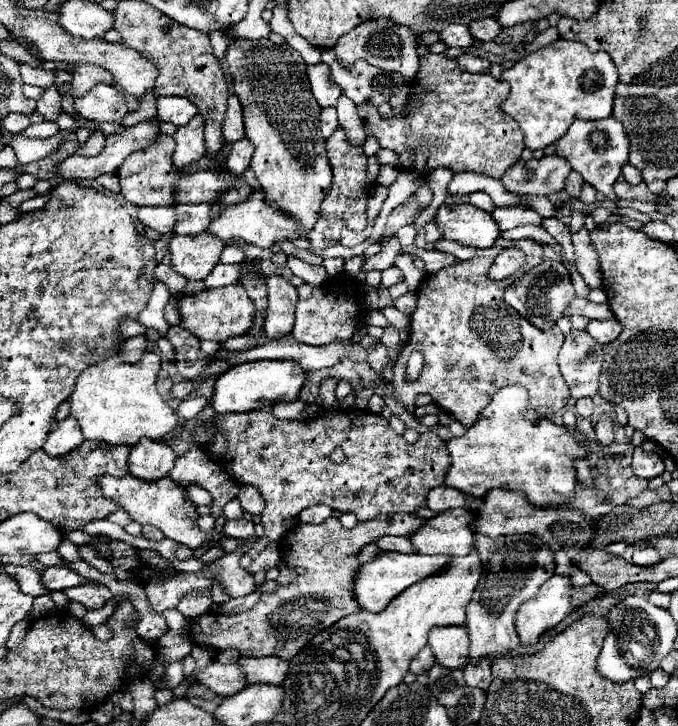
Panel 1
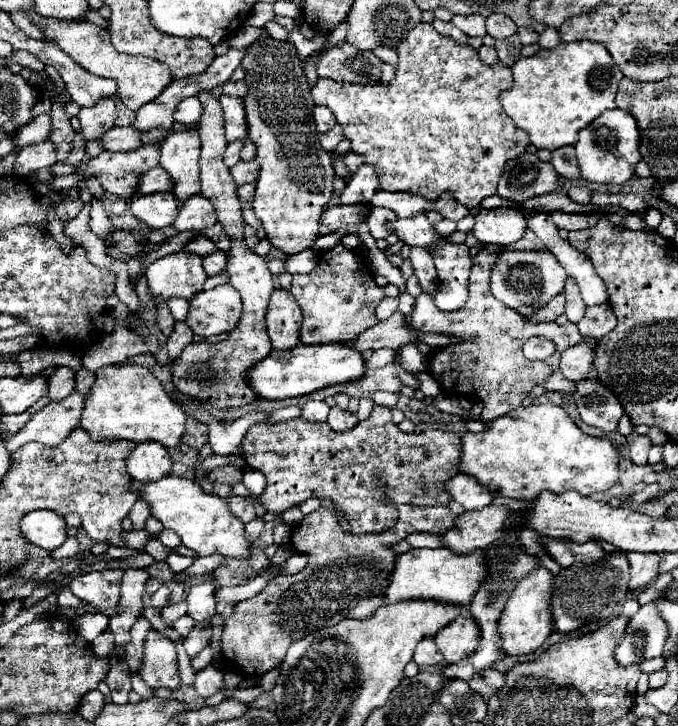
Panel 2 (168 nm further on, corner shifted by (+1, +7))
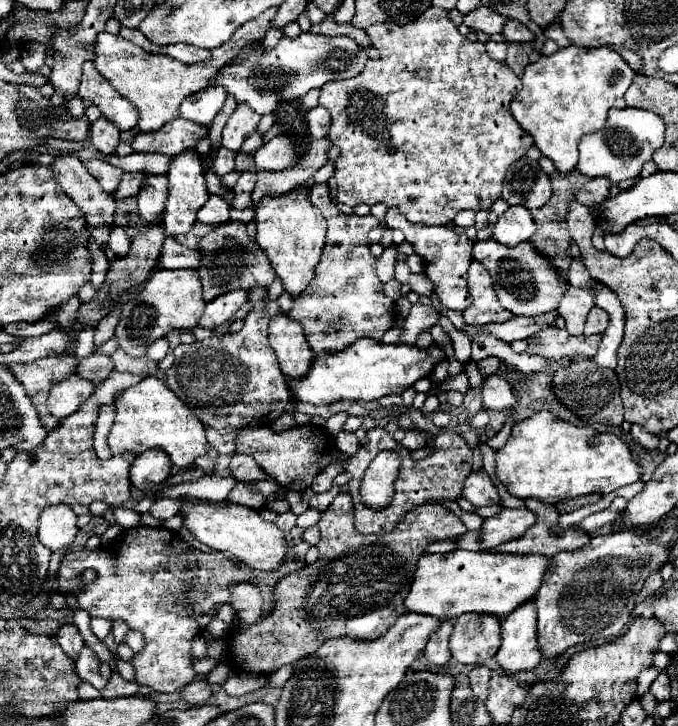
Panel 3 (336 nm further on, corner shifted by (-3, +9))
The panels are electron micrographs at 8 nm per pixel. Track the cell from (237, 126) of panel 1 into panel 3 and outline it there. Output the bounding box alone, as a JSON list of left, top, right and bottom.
[222,103,262,153]

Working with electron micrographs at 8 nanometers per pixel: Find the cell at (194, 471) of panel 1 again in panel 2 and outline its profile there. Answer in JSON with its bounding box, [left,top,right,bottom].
[210,467,242,485]

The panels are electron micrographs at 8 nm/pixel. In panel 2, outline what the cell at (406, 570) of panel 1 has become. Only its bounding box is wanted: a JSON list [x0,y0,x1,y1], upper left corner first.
[388,547,486,607]

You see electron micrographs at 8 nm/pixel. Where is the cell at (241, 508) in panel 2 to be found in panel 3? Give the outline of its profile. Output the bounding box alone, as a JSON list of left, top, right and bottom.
[228,483,266,509]

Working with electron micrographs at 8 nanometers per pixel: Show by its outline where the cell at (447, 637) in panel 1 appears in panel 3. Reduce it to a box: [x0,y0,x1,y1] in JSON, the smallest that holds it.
[450,613,500,665]

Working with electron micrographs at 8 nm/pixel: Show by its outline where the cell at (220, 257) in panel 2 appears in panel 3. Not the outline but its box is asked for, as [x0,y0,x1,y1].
[162,237,204,269]

